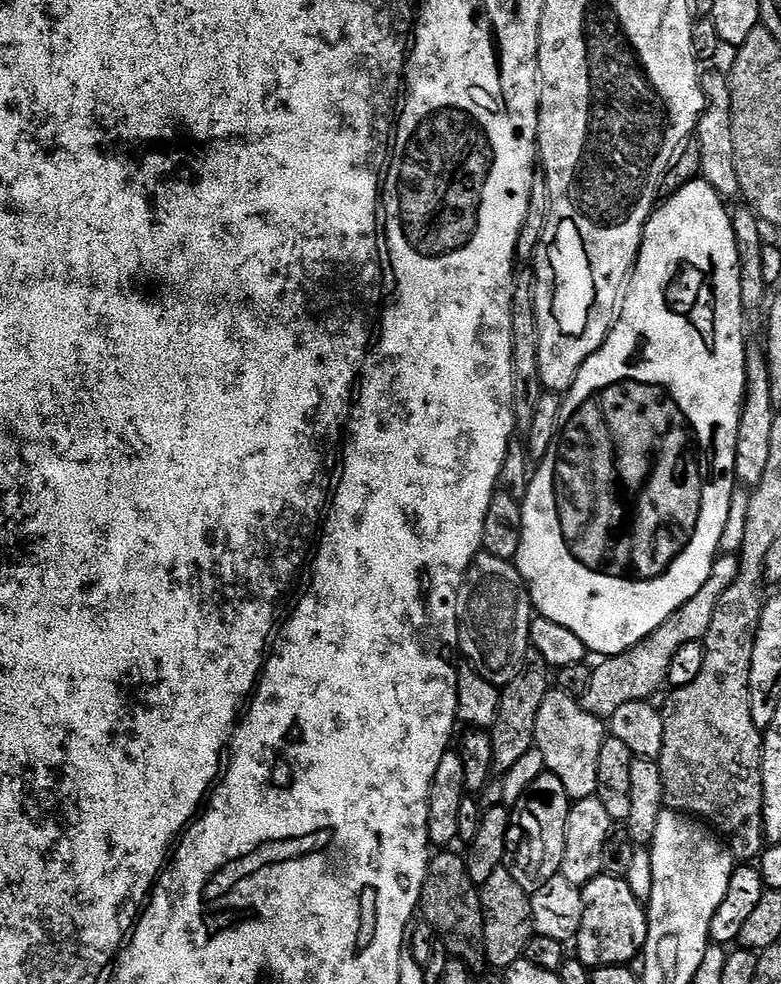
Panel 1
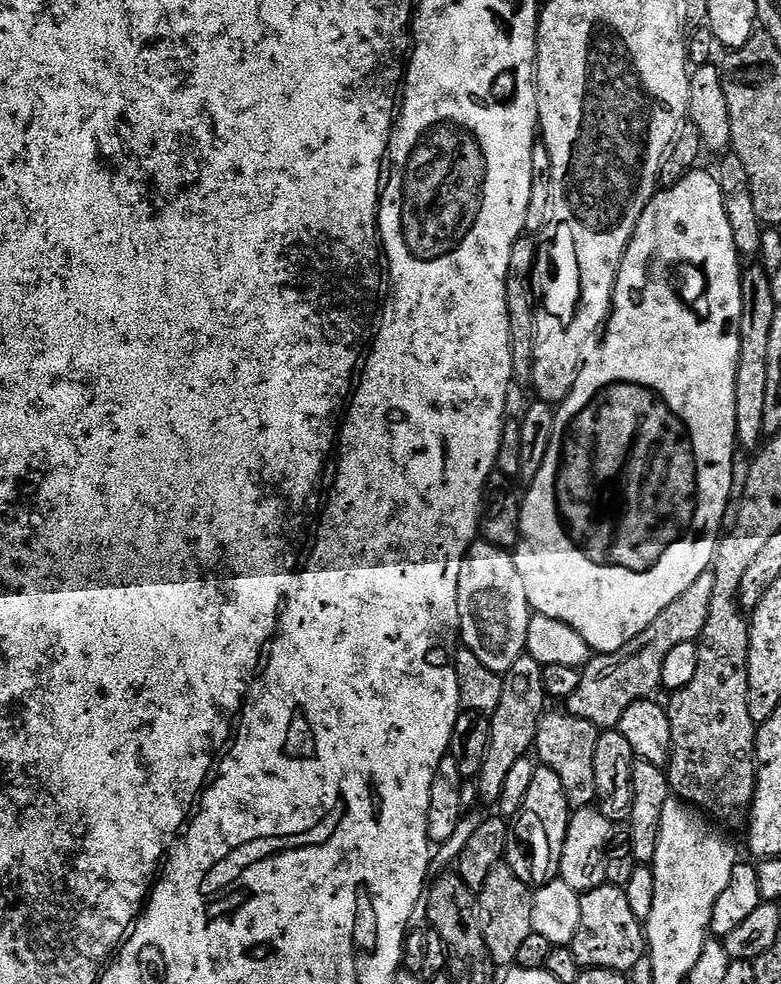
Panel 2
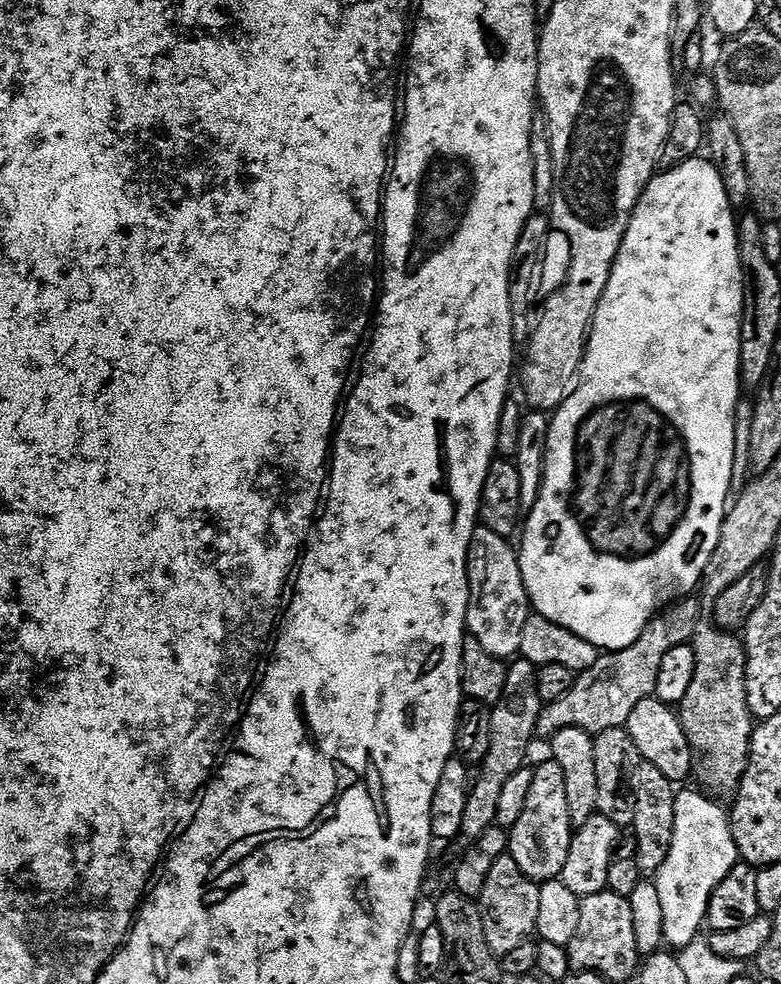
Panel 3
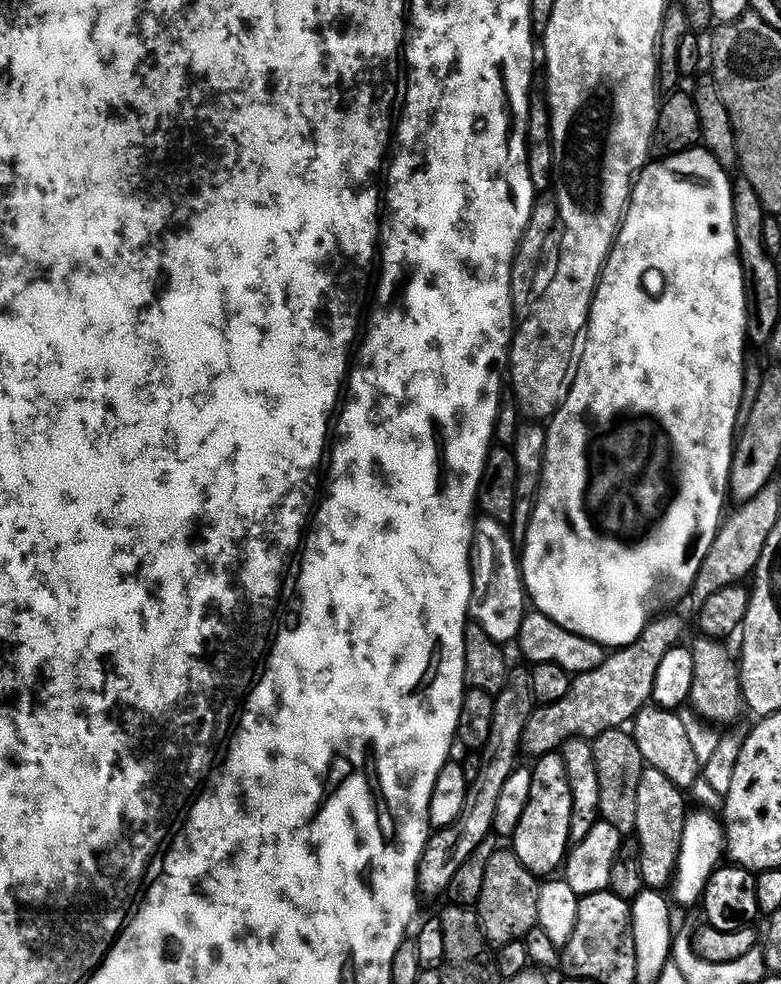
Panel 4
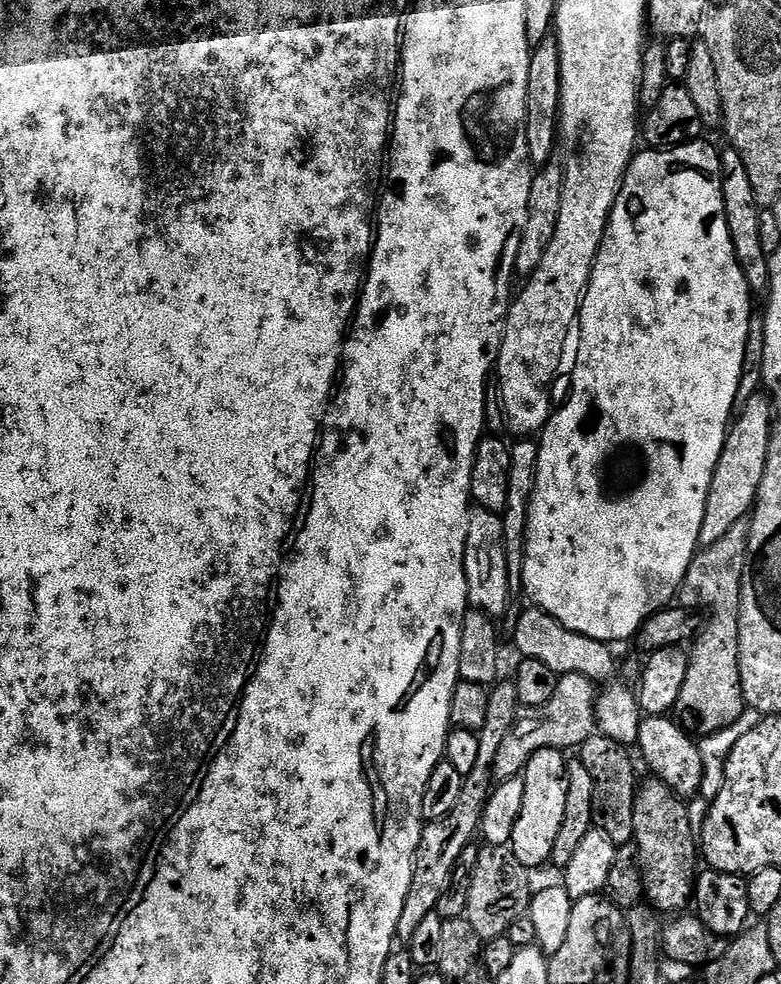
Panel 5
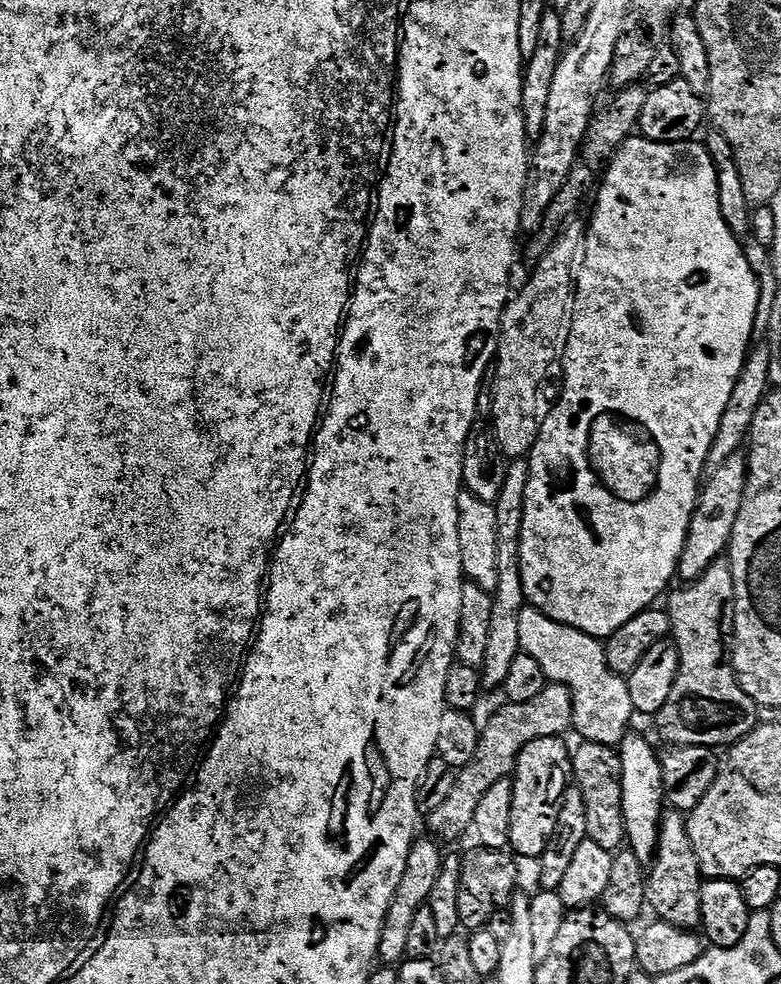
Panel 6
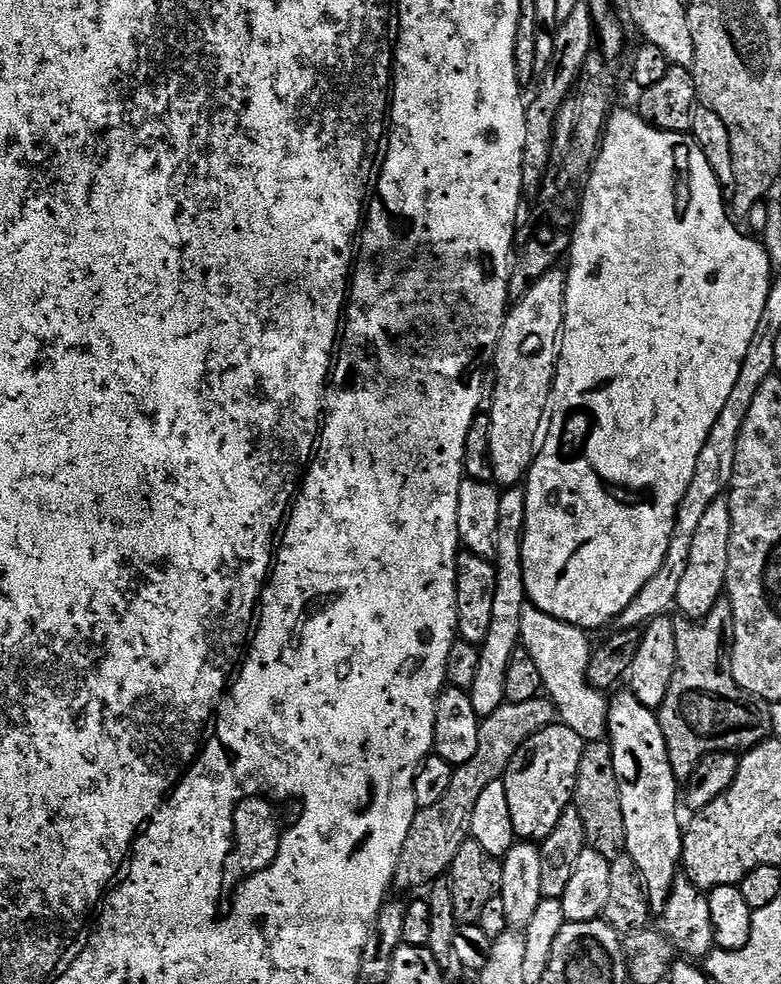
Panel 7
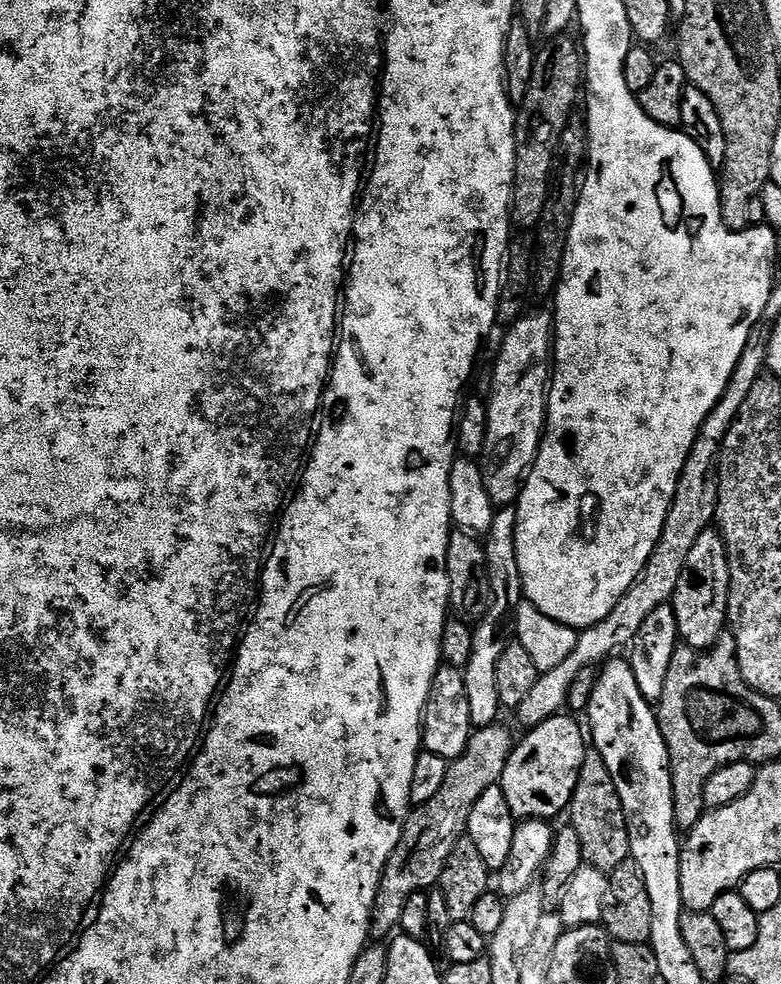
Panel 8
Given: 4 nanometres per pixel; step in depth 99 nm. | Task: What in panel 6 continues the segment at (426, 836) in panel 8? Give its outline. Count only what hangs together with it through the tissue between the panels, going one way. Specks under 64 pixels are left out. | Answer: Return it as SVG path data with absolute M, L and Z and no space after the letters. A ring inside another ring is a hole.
M550 682L538 694L538 698L530 698L530 702L521 704L505 703L488 720L488 725L481 727L478 750L470 764L456 772L454 790L450 790L450 798L438 806L438 810L427 813L428 828L433 837L441 836L444 840L456 840L464 831L471 829L476 823L476 811L479 802L486 797L496 782L509 778L516 769L516 759L523 747L535 739L563 737L572 728L572 715L576 709L572 705L572 691L559 682Z

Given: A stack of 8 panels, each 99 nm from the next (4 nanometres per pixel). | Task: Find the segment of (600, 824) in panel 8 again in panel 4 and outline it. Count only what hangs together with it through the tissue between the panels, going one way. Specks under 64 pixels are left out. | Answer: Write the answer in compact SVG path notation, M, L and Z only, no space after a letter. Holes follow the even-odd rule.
M612 728L591 741L591 746L598 772L599 819L614 826L622 837L631 837L636 830L636 791L640 775L646 767L636 745L635 735L628 730Z

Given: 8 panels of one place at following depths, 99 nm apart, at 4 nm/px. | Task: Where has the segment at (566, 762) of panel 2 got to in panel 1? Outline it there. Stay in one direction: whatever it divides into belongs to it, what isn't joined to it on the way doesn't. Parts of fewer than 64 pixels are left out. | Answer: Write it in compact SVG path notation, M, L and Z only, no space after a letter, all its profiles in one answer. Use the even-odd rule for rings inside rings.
M550 690L542 698L537 714L534 746L542 752L545 769L563 783L563 789L572 802L596 796L598 754L602 754L604 739L606 739L605 721L586 711L577 697L559 690Z

